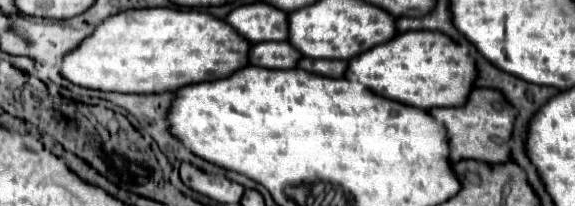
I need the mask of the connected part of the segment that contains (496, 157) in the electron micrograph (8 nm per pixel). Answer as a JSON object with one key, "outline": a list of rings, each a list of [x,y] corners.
{"outline":[[[475,88],[469,94],[469,100],[461,108],[433,108],[429,110],[433,118],[437,118],[451,138],[449,158],[457,160],[479,160],[487,164],[505,164],[511,160],[511,136],[513,122],[517,118],[517,110],[507,102],[501,90],[493,88]]]}

